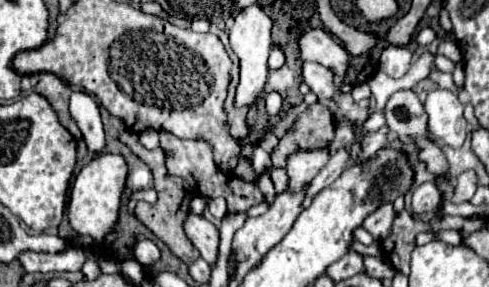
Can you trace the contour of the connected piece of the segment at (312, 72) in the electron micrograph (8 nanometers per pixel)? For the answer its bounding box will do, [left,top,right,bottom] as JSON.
[303,63,335,99]

